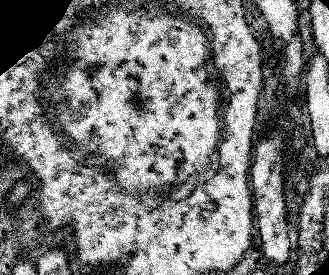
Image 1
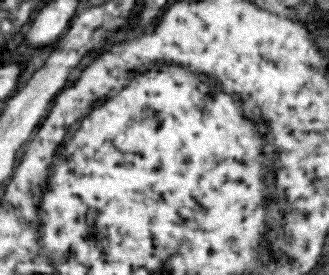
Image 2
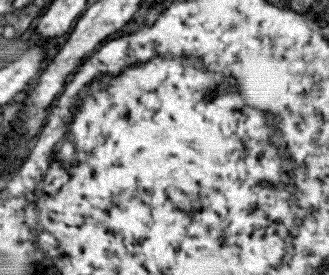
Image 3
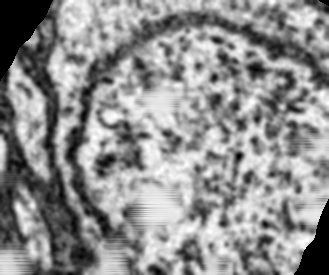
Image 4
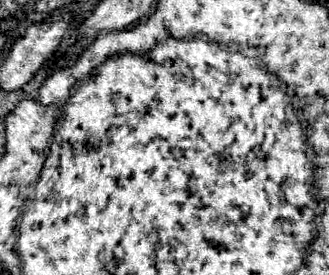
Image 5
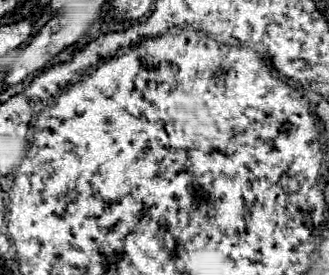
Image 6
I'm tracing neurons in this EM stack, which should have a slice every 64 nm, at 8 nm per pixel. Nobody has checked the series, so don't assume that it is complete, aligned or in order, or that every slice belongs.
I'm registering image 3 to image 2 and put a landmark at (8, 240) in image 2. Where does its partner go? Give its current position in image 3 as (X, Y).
(7, 225)

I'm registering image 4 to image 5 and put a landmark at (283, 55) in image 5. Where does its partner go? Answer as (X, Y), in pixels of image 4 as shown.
(145, 2)

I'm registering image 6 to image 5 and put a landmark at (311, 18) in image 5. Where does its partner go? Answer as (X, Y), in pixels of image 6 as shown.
(300, 22)

